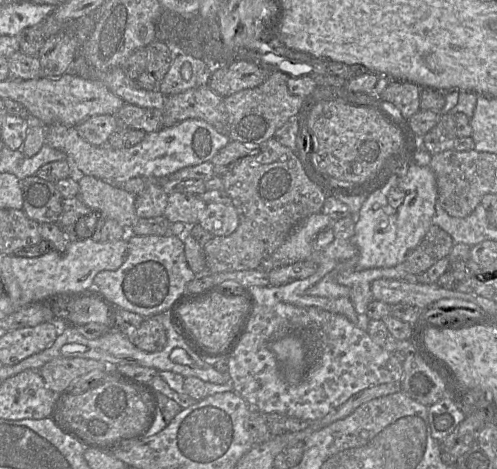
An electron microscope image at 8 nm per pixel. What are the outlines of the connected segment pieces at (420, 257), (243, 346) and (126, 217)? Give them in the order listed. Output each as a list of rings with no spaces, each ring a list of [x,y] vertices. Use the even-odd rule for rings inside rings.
[[[431,224],[421,242],[403,261],[408,274],[418,275],[425,272],[438,260],[448,257],[454,241],[441,227]]]
[[[280,302],[272,307],[254,307],[242,340],[228,357],[228,373],[233,391],[252,409],[265,415],[277,413],[313,422],[364,389],[400,382],[403,365],[346,316],[317,307]],[[287,335],[298,335],[305,347],[306,372],[298,384],[290,384],[283,378],[271,351],[271,343]]]
[[[78,175],[79,193],[82,202],[99,211],[106,219],[117,221],[127,230],[137,220],[136,196],[92,176]]]

